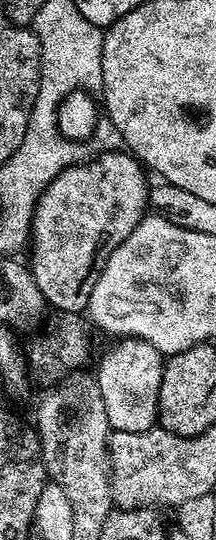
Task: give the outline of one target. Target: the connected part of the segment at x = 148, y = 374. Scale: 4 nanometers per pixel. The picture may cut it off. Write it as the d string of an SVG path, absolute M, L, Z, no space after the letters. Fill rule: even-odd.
M122 337L95 362L94 376L102 391L102 403L106 403L106 419L109 430L146 431L157 424L158 387L162 385L165 354L146 343L146 339Z

